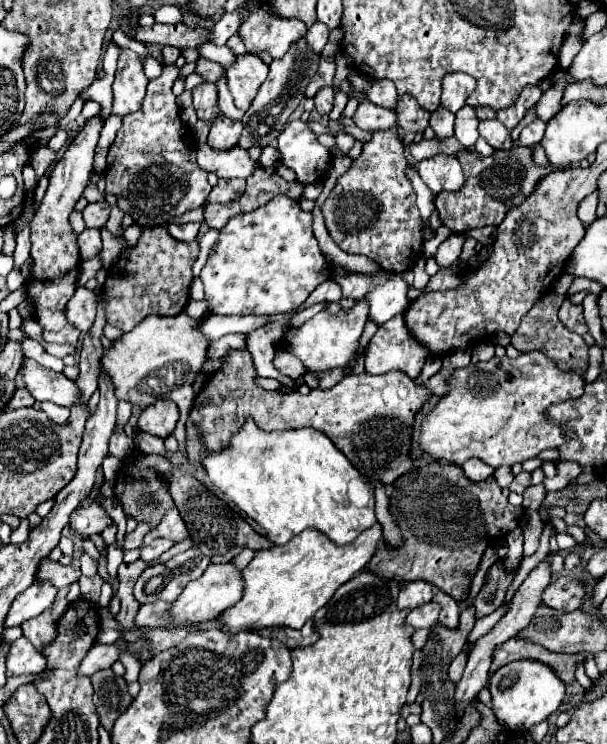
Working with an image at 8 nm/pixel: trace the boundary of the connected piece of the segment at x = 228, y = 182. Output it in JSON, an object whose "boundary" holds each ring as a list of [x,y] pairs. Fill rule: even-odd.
{"boundary":[[[220,179],[218,185],[210,191],[208,203],[228,203],[242,195],[246,181],[244,179]]]}

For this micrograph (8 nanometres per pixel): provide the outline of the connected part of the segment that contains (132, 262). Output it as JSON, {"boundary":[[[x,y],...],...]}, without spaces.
{"boundary":[[[166,227],[144,229],[136,245],[128,245],[120,237],[122,253],[118,261],[108,269],[104,291],[104,313],[110,325],[130,331],[134,323],[140,323],[146,315],[178,315],[186,309],[190,297],[188,289],[192,283],[192,263],[200,253],[198,241],[178,241]]]}

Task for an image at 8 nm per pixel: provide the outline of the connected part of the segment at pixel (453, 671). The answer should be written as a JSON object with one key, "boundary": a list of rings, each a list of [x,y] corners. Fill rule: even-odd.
{"boundary":[[[460,653],[452,663],[450,663],[450,669],[448,669],[448,675],[450,675],[450,681],[456,685],[462,677],[462,671],[464,671],[464,663],[466,663],[466,657],[464,653]]]}

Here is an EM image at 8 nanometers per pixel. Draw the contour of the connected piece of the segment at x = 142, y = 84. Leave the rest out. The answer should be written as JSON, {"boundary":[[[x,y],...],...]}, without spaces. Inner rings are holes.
{"boundary":[[[124,49],[124,53],[118,59],[118,71],[112,85],[114,91],[112,115],[122,117],[134,113],[142,105],[142,99],[146,95],[146,85],[148,79],[142,71],[140,57],[134,51]]]}

